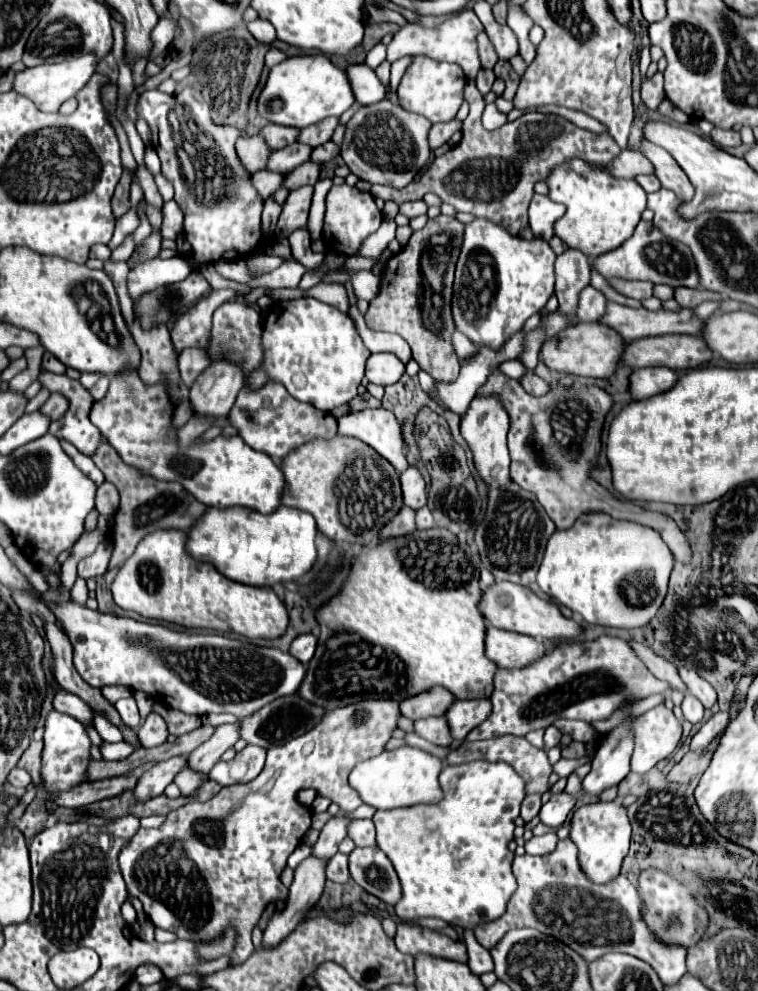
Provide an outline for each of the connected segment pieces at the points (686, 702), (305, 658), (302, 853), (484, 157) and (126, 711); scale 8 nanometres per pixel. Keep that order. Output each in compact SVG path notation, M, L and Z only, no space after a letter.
M687 695L681 703L681 711L683 711L683 719L689 721L689 723L699 723L703 719L703 705L697 697L693 695Z
M305 633L305 635L297 635L291 643L289 653L293 657L299 657L299 661L303 665L307 665L315 653L315 645L317 645L317 637L313 633Z
M301 843L301 845L291 853L291 857L289 857L289 863L287 863L287 865L289 865L291 869L295 869L295 867L297 867L305 857L309 857L309 855L311 855L311 847L309 847L309 845L305 845L305 843Z
M469 79L465 87L465 101L469 101L471 111L469 117L463 121L461 143L439 159L435 157L419 181L413 181L403 189L373 185L373 197L381 197L383 201L395 201L397 205L401 205L405 201L423 199L425 193L435 193L443 199L443 203L453 205L457 211L487 217L489 221L503 225L509 233L519 235L519 231L529 225L527 207L533 197L533 185L537 181L545 181L555 165L561 165L571 157L591 163L609 163L621 153L619 145L615 145L615 141L607 137L607 133L595 135L559 115L527 113L495 131L487 131L481 125L485 99L475 87L473 79Z
M127 697L127 699L119 699L115 703L115 709L119 711L123 723L131 729L139 729L141 725L141 717L139 717L139 709L137 709L137 703L133 697Z

